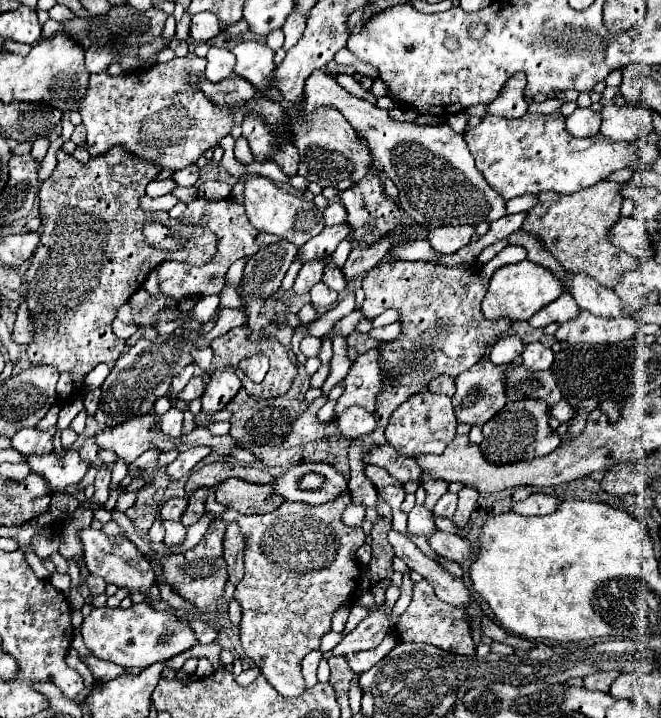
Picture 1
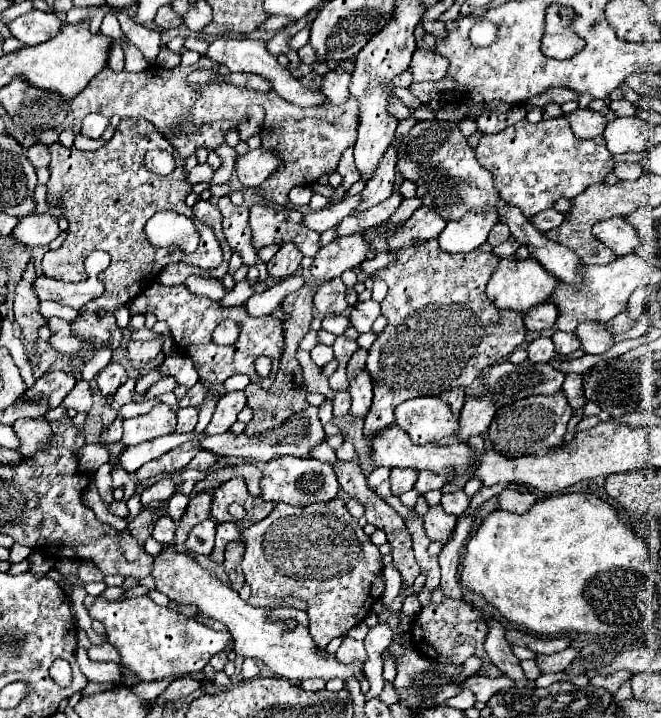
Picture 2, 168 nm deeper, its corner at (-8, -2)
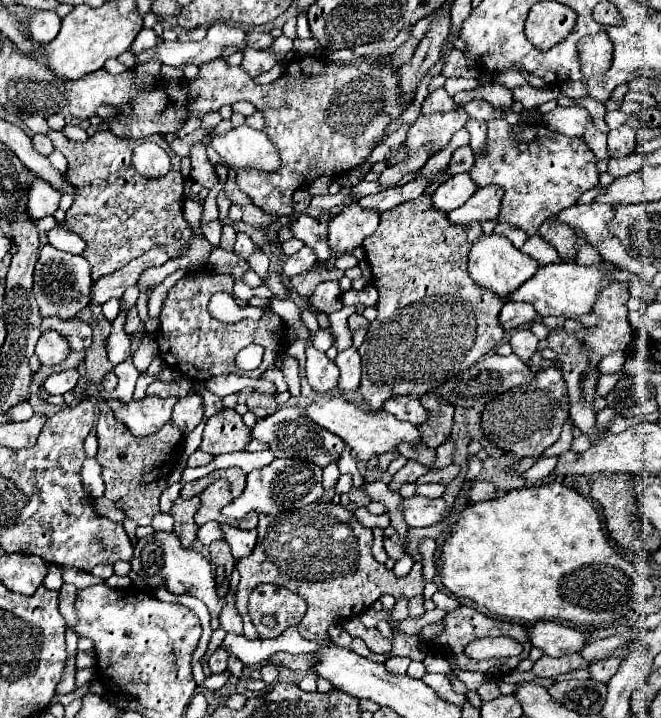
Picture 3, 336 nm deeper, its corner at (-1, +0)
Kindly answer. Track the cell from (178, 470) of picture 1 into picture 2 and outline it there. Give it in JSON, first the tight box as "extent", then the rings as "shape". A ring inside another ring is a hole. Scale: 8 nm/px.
{"extent":[186,450,216,472],"shape":[[[202,450],[202,452],[198,452],[198,454],[196,454],[196,456],[190,460],[190,464],[188,464],[186,468],[204,472],[204,470],[208,470],[208,468],[210,468],[214,462],[216,462],[216,456],[214,456],[212,452],[208,452],[208,450]]]}

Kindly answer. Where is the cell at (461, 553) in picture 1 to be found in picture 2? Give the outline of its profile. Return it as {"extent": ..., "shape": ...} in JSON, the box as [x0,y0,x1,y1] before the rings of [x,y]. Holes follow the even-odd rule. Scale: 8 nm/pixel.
{"extent":[422,506,456,544],"shape":[[[434,506],[428,510],[428,514],[422,518],[424,520],[424,530],[426,530],[426,536],[432,540],[432,542],[440,542],[440,544],[446,544],[454,532],[454,526],[456,526],[456,518],[442,512],[442,506]]]}

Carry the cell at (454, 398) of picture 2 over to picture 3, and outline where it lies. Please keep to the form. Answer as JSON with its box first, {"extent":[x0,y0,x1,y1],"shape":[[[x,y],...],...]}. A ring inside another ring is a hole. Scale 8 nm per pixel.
{"extent":[417,394,453,448],"shape":[[[425,394],[421,398],[421,404],[429,414],[427,420],[417,426],[421,432],[421,442],[425,442],[429,448],[437,448],[451,434],[453,406],[449,402],[443,402],[441,398],[435,398],[433,394]]]}

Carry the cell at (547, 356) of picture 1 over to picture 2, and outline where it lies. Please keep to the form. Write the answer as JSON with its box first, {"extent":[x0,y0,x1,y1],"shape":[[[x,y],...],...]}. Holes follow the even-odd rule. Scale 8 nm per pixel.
{"extent":[528,336,558,364],"shape":[[[540,336],[540,338],[536,338],[536,340],[530,342],[530,346],[528,346],[528,358],[534,364],[548,364],[550,360],[558,358],[558,352],[556,352],[554,342],[550,338]]]}

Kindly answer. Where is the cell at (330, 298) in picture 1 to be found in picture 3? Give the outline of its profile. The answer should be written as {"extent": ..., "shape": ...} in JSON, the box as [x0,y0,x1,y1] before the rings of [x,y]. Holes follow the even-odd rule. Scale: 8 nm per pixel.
{"extent":[309,282,343,314],"shape":[[[323,282],[323,284],[319,284],[313,290],[313,294],[309,296],[309,302],[319,312],[325,312],[325,314],[341,310],[343,302],[341,302],[341,288],[339,288],[339,284],[337,282]]]}

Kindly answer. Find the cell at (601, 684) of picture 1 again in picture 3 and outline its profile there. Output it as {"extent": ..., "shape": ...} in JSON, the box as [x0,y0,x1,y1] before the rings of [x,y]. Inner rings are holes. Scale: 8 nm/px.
{"extent":[589,656,621,684],"shape":[[[613,656],[613,658],[603,658],[603,660],[599,660],[599,662],[591,662],[591,666],[589,666],[591,678],[597,680],[597,682],[607,684],[609,678],[617,672],[619,664],[621,664],[621,658],[615,658],[615,656]]]}

